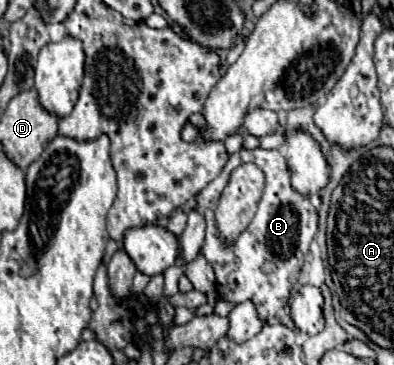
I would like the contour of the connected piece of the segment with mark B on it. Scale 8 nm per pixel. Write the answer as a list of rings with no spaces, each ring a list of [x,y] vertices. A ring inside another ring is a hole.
[[[240,149],[234,153],[222,173],[198,193],[198,207],[196,207],[204,217],[206,217],[206,241],[202,245],[204,257],[212,263],[214,273],[216,273],[216,285],[218,285],[218,295],[226,301],[232,303],[242,303],[242,301],[254,301],[258,315],[266,321],[278,313],[280,307],[288,303],[290,291],[292,291],[292,281],[300,273],[300,257],[308,253],[310,241],[314,239],[318,231],[318,213],[312,207],[308,197],[302,197],[294,193],[290,185],[290,173],[286,167],[286,157],[280,151],[264,151],[264,149],[254,149],[246,151]],[[242,163],[254,163],[264,171],[266,183],[262,191],[262,199],[258,201],[258,211],[250,225],[238,235],[238,239],[226,243],[216,227],[216,205],[222,195],[222,189],[230,181],[230,173],[238,169]],[[270,263],[270,269],[264,271],[264,265]]]

